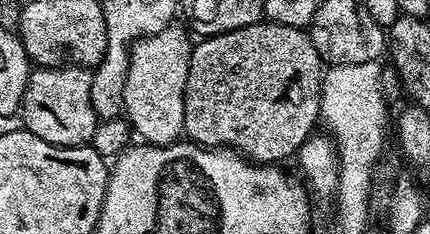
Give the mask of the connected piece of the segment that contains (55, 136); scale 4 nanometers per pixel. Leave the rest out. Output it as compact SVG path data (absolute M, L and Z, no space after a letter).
M43 66L34 69L27 80L27 88L23 92L19 118L22 118L24 129L30 130L39 140L47 140L47 144L56 146L88 146L95 136L98 116L91 104L91 80L93 70L84 66Z

